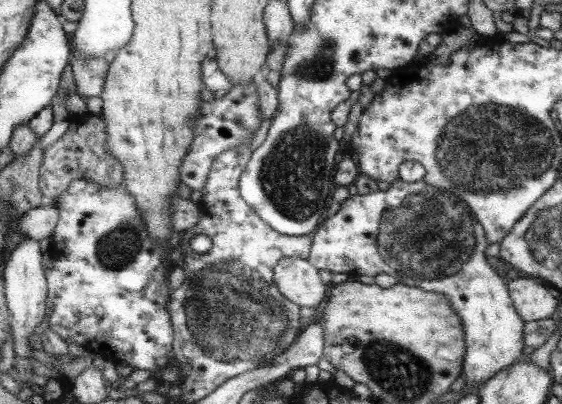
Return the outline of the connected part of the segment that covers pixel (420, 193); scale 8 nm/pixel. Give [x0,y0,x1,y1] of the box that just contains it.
[307,178,525,385]

